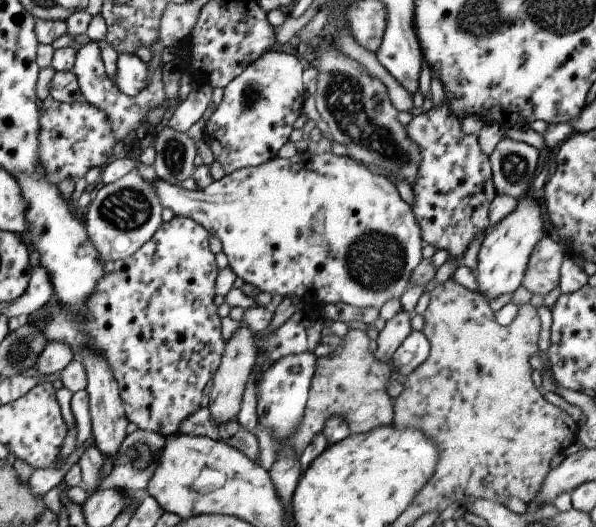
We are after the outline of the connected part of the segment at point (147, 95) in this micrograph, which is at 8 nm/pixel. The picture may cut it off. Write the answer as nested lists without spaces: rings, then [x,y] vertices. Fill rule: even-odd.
[[[88,41],[75,52],[75,61],[70,71],[76,77],[77,87],[82,99],[88,102],[89,105],[96,106],[96,108],[105,112],[116,141],[128,136],[132,130],[141,134],[144,130],[145,114],[150,107],[166,108],[165,100],[168,100],[168,98],[162,90],[161,54],[152,53],[146,64],[147,85],[136,96],[129,97],[120,92],[115,85],[115,81],[109,79],[106,75],[97,42]]]

